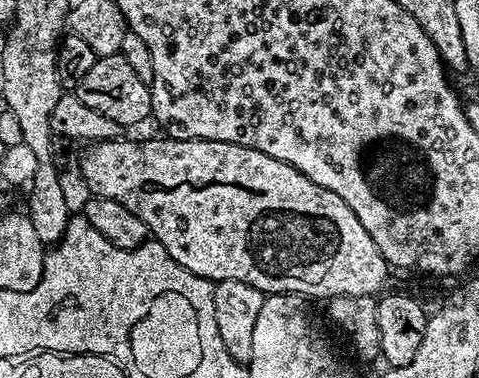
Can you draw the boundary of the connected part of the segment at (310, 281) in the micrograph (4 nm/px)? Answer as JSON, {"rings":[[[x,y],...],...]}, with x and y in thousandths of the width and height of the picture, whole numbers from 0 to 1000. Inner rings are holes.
{"rings":[[[330,357],[317,373],[257,373],[259,368],[242,368],[236,373],[203,373],[180,386],[182,394],[173,405],[173,429],[167,431],[165,447],[173,455],[173,479],[190,497],[188,508],[200,521],[217,521],[219,526],[236,526],[244,537],[253,537],[261,548],[269,548],[269,558],[278,558],[278,569],[286,569],[299,587],[307,593],[307,614],[322,635],[332,640],[336,653],[344,653],[344,664],[353,664],[353,675],[378,706],[386,706],[395,717],[403,717],[403,728],[420,728],[430,743],[451,749],[466,741],[495,741],[497,746],[516,749],[524,759],[543,767],[551,780],[570,775],[620,775],[635,791],[651,791],[649,786],[674,786],[672,791],[689,791],[693,786],[718,786],[718,780],[745,780],[747,786],[783,786],[785,778],[802,762],[800,751],[808,743],[808,722],[812,725],[812,704],[808,688],[795,675],[795,664],[787,664],[787,643],[779,643],[779,632],[770,622],[770,611],[762,611],[762,601],[754,601],[754,579],[745,579],[745,569],[737,569],[737,558],[729,558],[729,548],[720,537],[720,526],[712,526],[712,516],[695,516],[695,505],[687,505],[678,495],[670,495],[662,484],[653,484],[653,474],[645,474],[628,452],[620,452],[603,431],[587,431],[587,421],[570,421],[570,410],[553,410],[545,399],[537,399],[528,389],[503,389],[495,378],[461,378],[459,373],[380,373],[378,368],[361,368],[347,357]]]}

